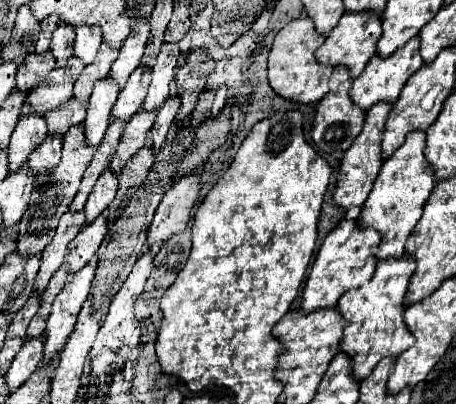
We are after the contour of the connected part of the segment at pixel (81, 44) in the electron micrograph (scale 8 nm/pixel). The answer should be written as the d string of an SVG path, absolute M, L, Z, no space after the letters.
M80 26L76 30L76 40L74 40L74 56L80 58L84 64L90 64L102 44L100 38L100 28L98 26Z

